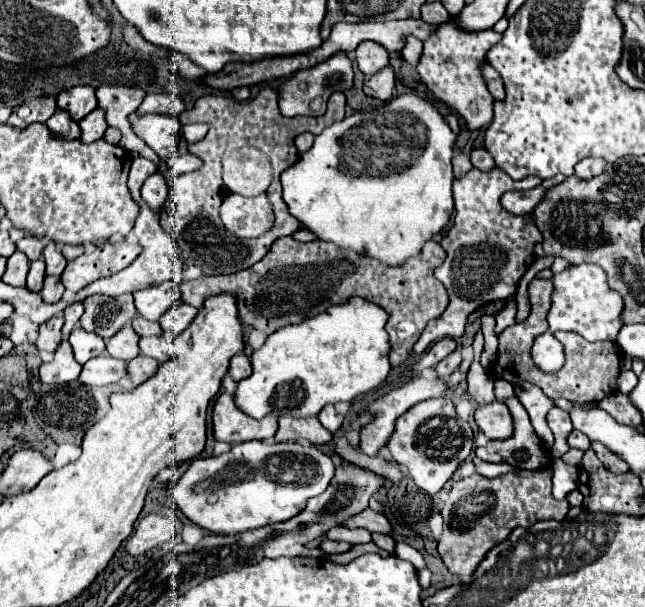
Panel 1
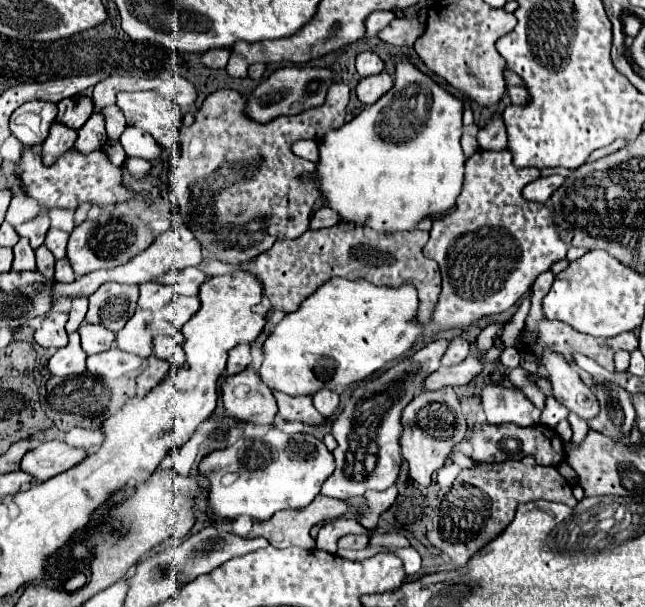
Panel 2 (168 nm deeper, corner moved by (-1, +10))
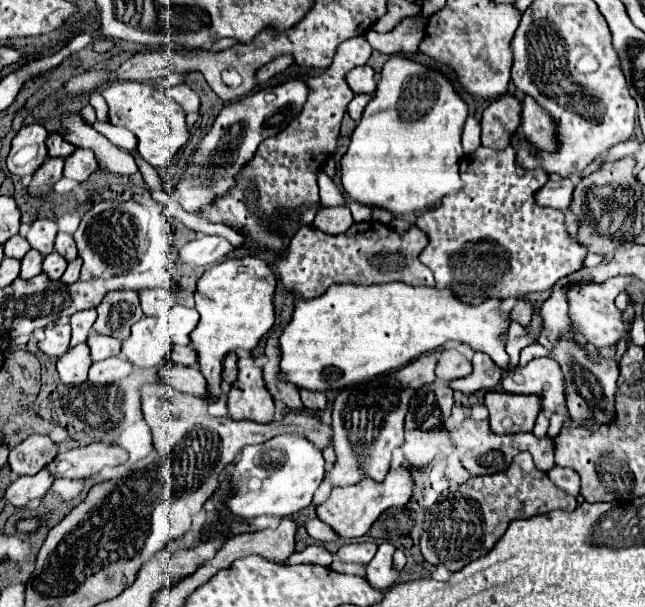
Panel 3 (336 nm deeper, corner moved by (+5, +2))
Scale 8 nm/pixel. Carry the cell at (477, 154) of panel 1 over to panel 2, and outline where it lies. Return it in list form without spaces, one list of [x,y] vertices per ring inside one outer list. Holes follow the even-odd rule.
[[[501,116],[491,118],[477,134],[477,142],[479,148],[485,150],[505,150],[507,148],[507,132],[503,128],[503,120]]]

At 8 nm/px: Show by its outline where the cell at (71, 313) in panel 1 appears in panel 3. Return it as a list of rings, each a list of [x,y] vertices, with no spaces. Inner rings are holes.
[[[81,310],[77,314],[71,316],[71,328],[73,328],[73,336],[71,336],[71,346],[81,344],[87,340],[87,334],[91,332],[91,326],[97,318],[95,310]]]

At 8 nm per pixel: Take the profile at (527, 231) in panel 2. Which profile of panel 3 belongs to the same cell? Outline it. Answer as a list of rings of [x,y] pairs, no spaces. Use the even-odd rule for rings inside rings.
[[[483,146],[473,154],[463,156],[459,172],[461,180],[465,182],[461,192],[445,196],[445,200],[441,200],[441,206],[423,212],[415,222],[415,226],[429,236],[429,244],[419,254],[419,262],[433,270],[439,290],[449,288],[455,296],[459,296],[461,302],[481,304],[489,298],[505,300],[509,296],[527,296],[533,292],[549,290],[559,278],[583,266],[583,258],[587,252],[565,232],[565,214],[561,210],[537,206],[533,200],[537,188],[547,182],[547,172],[541,172],[539,168],[533,172],[517,168],[513,148],[505,148],[503,152],[499,152]]]

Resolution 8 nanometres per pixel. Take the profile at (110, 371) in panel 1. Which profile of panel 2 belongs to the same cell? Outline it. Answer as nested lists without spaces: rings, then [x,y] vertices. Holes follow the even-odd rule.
[[[111,348],[87,358],[87,370],[93,376],[101,376],[101,378],[119,378],[127,372],[137,370],[141,364],[143,358],[135,354],[127,354],[119,348]]]

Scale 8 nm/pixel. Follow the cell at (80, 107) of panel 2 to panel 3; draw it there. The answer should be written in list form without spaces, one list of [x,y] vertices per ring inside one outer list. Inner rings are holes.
[[[53,132],[49,134],[47,138],[47,150],[49,150],[49,156],[61,156],[61,158],[67,158],[75,148],[73,144],[69,144],[61,132]]]

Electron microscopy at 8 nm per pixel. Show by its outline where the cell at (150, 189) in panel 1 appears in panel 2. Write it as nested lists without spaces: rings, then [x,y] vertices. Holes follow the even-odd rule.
[[[131,158],[131,164],[127,168],[135,178],[145,178],[151,170],[151,164],[149,160],[143,160],[143,158]]]

